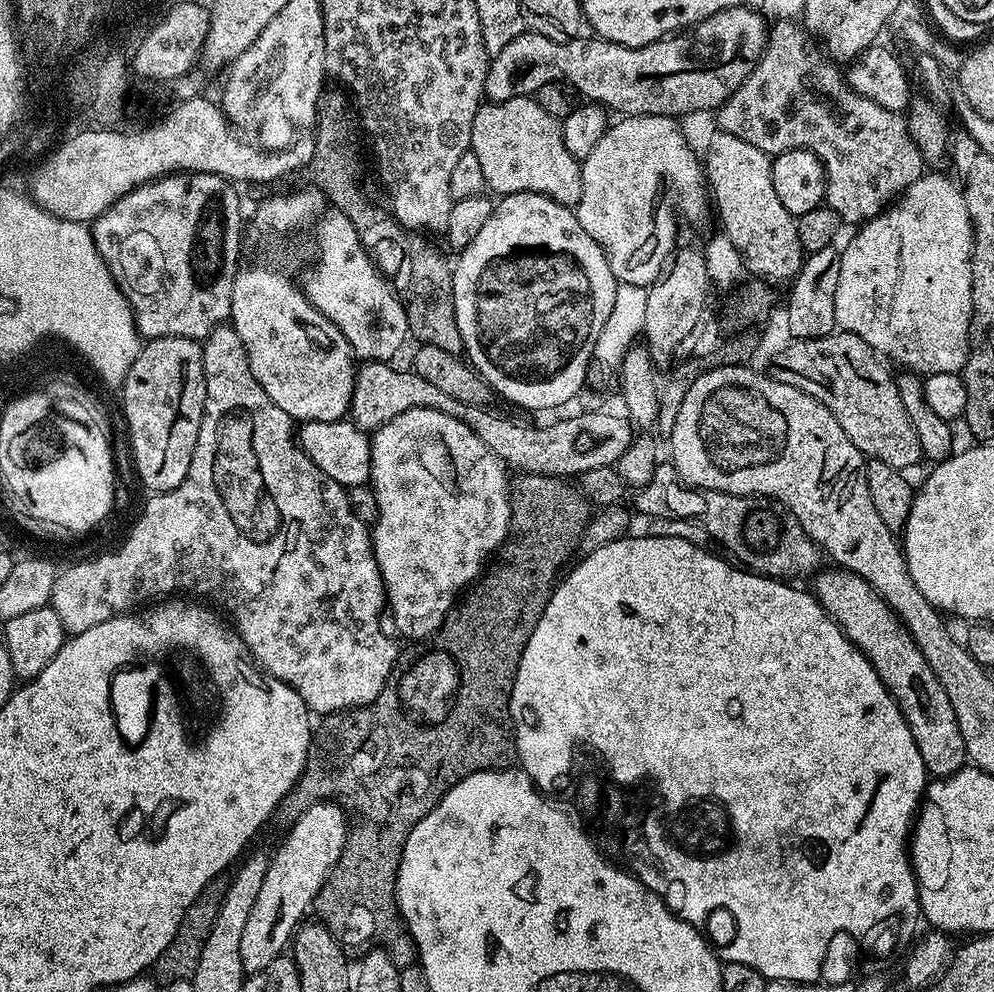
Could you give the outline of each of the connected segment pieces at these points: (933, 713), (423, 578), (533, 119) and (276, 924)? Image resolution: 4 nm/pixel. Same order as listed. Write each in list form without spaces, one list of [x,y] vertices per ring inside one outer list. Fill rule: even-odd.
[[[839,566],[828,567],[832,568],[826,569],[825,567],[815,573],[816,601],[824,607],[828,612],[828,617],[843,630],[850,643],[871,662],[878,676],[882,678],[886,690],[895,698],[896,704],[902,710],[910,726],[910,734],[914,734],[914,742],[918,746],[918,754],[922,754],[925,768],[933,777],[939,778],[965,767],[966,753],[962,742],[962,730],[958,730],[958,718],[954,714],[954,706],[950,706],[950,697],[947,696],[946,690],[942,690],[942,682],[938,682],[934,670],[930,670],[930,662],[926,662],[922,650],[914,642],[914,638],[900,621],[899,616],[885,602],[883,596],[879,596],[861,576]]]
[[[411,408],[409,412],[398,414],[377,428],[371,437],[372,442],[372,474],[370,477],[370,489],[376,495],[376,525],[371,525],[372,553],[378,562],[378,570],[382,574],[384,583],[384,595],[386,597],[386,616],[392,619],[391,631],[397,637],[405,636],[408,640],[424,640],[427,636],[435,637],[444,625],[444,619],[458,597],[483,573],[486,565],[493,559],[495,553],[500,551],[505,537],[508,536],[508,525],[512,523],[512,494],[510,491],[510,472],[506,465],[495,456],[478,438],[474,430],[450,417],[445,412],[439,412],[436,408]],[[416,440],[436,440],[437,448],[420,448]]]
[[[532,96],[481,103],[480,108],[474,114],[474,122],[470,130],[472,139],[470,150],[482,165],[487,191],[500,198],[510,194],[533,192],[549,196],[559,204],[576,205],[582,198],[581,161],[576,160],[574,154],[570,154],[570,150],[566,150],[566,142],[562,142],[560,126],[561,121],[555,116],[546,114],[546,110],[542,110],[542,106]]]
[[[321,802],[310,804],[301,812],[300,817],[291,821],[292,829],[288,837],[280,844],[276,854],[272,854],[268,863],[268,870],[263,878],[262,888],[258,890],[258,898],[254,898],[254,910],[250,910],[250,918],[246,918],[246,926],[242,926],[242,942],[238,954],[242,956],[242,966],[245,973],[260,972],[270,962],[274,962],[289,947],[290,941],[298,927],[305,919],[304,916],[313,907],[320,887],[332,872],[332,867],[338,862],[344,844],[348,841],[349,825],[344,825],[345,809],[338,804]]]

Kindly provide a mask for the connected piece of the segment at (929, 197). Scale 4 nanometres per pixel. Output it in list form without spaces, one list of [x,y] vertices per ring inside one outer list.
[[[929,171],[913,182],[895,202],[872,220],[865,220],[855,229],[856,232],[848,240],[848,245],[840,252],[840,269],[838,270],[838,286],[834,294],[834,318],[836,328],[842,332],[849,332],[862,342],[866,342],[885,361],[893,365],[901,364],[901,369],[915,372],[927,378],[939,372],[959,373],[968,361],[968,327],[972,321],[972,219],[966,210],[964,194],[959,183],[947,180],[938,173]]]

